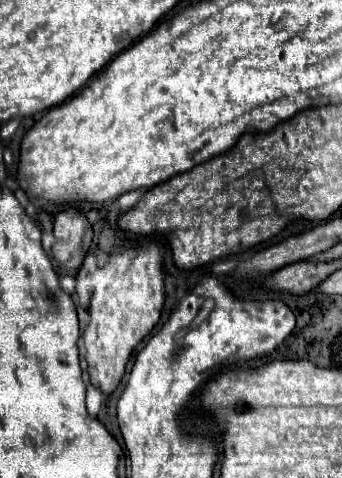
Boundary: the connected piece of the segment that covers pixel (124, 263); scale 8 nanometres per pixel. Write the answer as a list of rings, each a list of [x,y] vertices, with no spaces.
[[[149,244],[143,248],[117,250],[113,256],[109,256],[103,268],[97,268],[95,256],[87,254],[81,266],[83,272],[91,270],[89,274],[91,286],[85,284],[85,280],[81,282],[77,280],[79,304],[85,310],[89,306],[89,290],[91,290],[91,306],[89,306],[91,322],[83,334],[87,374],[91,384],[107,396],[119,386],[125,374],[125,366],[137,344],[155,328],[155,324],[161,318],[161,308],[165,302],[161,260],[163,260],[163,248],[159,244]]]

